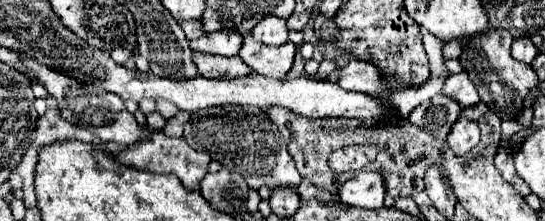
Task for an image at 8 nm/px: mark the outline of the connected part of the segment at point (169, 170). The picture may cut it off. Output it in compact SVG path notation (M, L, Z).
M157 130L149 132L149 136L143 138L141 142L135 142L129 148L117 150L115 158L117 158L117 162L121 162L125 166L133 166L137 170L147 170L147 172L155 172L155 174L175 174L187 190L199 190L199 184L201 184L203 176L207 174L207 166L211 162L209 154L193 150L185 142L183 136L171 138L171 136L165 136L163 132L157 132Z

